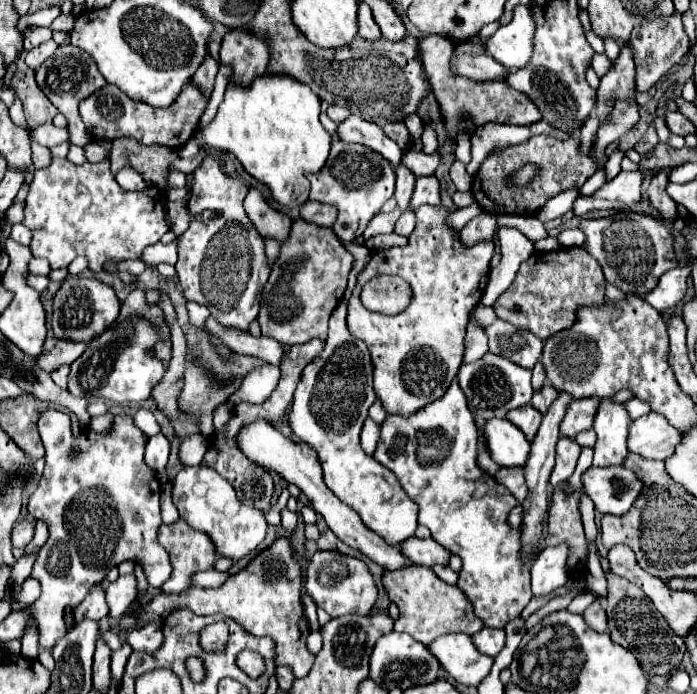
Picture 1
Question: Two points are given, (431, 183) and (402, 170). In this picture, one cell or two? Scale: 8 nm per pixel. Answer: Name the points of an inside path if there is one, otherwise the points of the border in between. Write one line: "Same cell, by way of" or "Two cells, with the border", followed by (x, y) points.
Two cells, with the border (409, 209), (409, 202), (411, 201), (415, 189), (416, 177)

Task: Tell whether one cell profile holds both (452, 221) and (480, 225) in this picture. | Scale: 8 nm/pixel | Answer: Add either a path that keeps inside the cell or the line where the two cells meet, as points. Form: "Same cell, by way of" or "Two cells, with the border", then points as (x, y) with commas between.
Two cells, with the border (458, 231), (460, 231), (470, 220), (473, 220), (473, 218), (479, 216), (479, 214), (481, 214), (484, 211)

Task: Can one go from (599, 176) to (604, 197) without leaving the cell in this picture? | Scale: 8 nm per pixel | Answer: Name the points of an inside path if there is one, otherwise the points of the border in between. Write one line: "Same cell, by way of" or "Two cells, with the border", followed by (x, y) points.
Two cells, with the border (580, 195), (586, 197), (592, 196), (597, 190), (599, 190), (599, 188), (602, 188), (606, 184), (606, 182)

